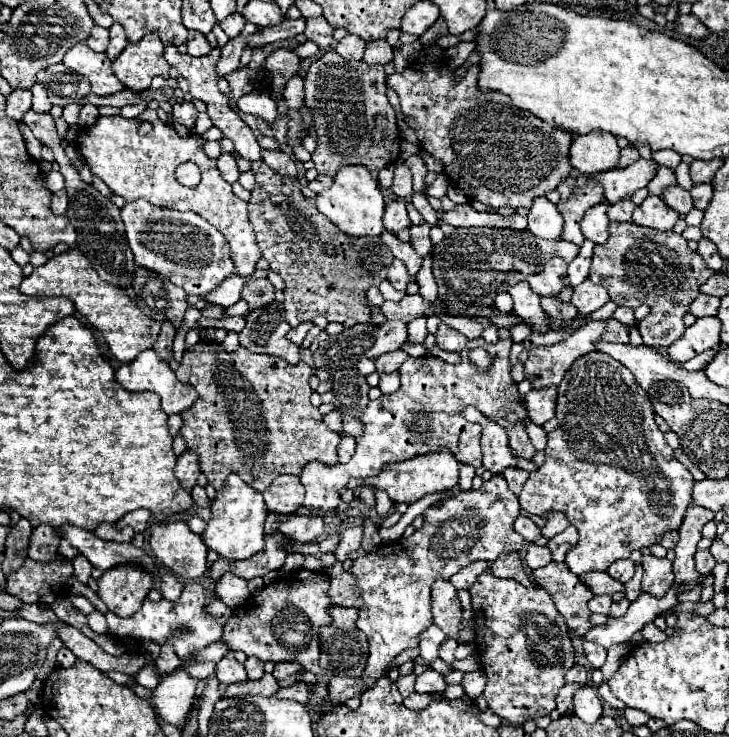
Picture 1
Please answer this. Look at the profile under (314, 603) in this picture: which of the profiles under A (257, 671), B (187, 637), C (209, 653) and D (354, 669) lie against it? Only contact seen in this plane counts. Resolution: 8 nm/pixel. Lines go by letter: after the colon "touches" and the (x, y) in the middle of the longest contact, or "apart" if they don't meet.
A: touches (257, 658)
B: touches (221, 633)
C: touches (225, 644)
D: touches (318, 639)

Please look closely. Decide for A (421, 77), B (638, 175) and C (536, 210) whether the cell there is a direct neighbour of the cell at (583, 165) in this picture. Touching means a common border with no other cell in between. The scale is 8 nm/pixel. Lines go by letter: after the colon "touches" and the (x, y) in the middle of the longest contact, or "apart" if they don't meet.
A: touches (568, 154)
B: touches (602, 172)
C: apart

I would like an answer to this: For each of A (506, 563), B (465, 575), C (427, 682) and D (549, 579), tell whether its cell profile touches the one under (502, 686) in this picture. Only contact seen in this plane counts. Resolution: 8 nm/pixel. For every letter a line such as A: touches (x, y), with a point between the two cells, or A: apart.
A: touches (510, 578)
B: touches (477, 578)
C: apart
D: touches (555, 607)

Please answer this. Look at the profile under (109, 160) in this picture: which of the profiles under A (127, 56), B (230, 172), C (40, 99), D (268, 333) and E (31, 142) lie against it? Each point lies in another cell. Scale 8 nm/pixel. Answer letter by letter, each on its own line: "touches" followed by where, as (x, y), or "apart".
A: apart
B: touches (221, 175)
C: apart
D: touches (262, 306)
E: apart

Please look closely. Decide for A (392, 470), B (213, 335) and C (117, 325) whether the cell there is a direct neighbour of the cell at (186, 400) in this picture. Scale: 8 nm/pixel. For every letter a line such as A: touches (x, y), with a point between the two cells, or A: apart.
A: apart
B: apart
C: touches (137, 355)

